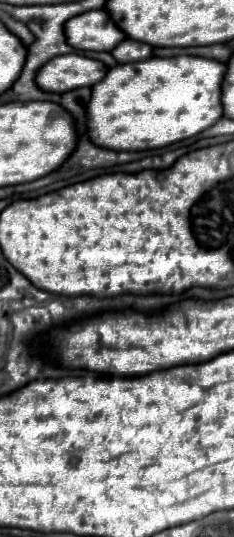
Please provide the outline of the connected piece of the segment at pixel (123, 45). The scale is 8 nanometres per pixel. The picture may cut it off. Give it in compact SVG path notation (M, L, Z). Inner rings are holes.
M126 38L124 42L120 42L112 52L110 52L120 64L124 62L138 62L138 60L144 60L144 58L152 58L152 46L144 44L144 42L136 42L136 40L130 40Z

